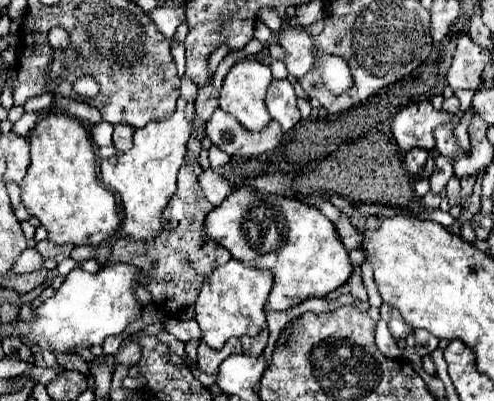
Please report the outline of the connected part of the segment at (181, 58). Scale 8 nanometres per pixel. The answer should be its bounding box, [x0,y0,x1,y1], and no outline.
[171,40,185,79]

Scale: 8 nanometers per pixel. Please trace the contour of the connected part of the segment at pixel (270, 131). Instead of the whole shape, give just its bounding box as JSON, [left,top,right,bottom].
[205,108,283,156]

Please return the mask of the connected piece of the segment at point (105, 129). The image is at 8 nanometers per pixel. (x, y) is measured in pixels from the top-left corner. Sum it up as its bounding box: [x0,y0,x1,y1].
[91,122,113,146]

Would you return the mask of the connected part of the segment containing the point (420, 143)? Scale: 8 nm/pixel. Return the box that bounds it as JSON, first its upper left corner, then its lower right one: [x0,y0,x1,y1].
[391,100,451,152]

